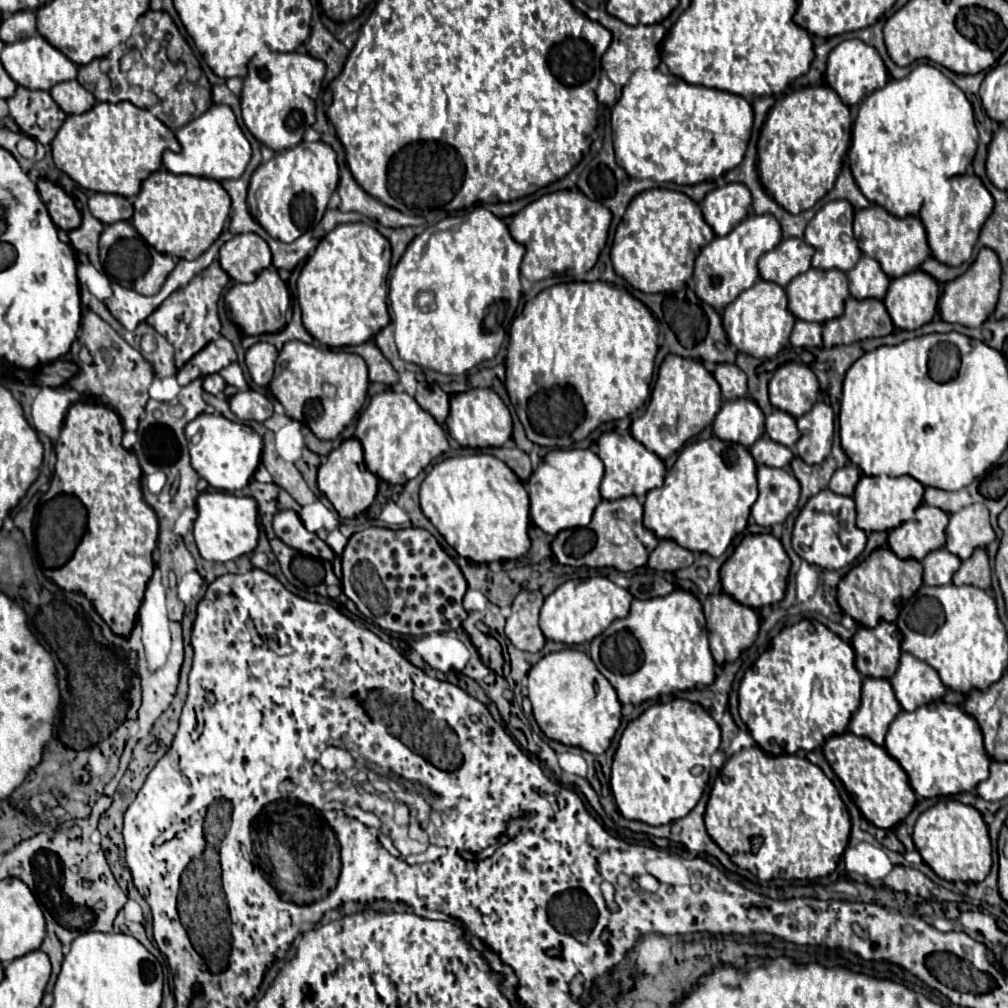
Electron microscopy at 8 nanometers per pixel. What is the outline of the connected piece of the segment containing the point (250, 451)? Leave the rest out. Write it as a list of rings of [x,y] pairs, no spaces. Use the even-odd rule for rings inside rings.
[[[202,413],[194,421],[190,421],[186,425],[186,439],[192,467],[198,471],[200,477],[204,477],[214,489],[220,491],[244,489],[256,473],[264,449],[262,437],[252,427],[234,423],[220,413]]]

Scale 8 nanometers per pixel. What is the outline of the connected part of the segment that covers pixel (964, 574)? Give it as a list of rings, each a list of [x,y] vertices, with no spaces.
[[[974,549],[972,557],[962,561],[960,569],[954,573],[954,585],[974,585],[980,589],[990,587],[990,565],[984,549]]]

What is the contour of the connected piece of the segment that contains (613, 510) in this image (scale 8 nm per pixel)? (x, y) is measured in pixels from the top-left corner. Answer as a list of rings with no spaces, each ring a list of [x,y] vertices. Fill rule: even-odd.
[[[634,495],[614,499],[614,501],[602,501],[598,509],[594,511],[594,517],[590,521],[590,531],[596,535],[596,543],[582,557],[572,557],[570,551],[566,551],[570,533],[566,531],[558,533],[552,541],[552,551],[554,551],[556,561],[562,565],[572,565],[572,567],[586,565],[586,567],[595,569],[613,567],[618,571],[634,571],[648,563],[648,555],[658,545],[658,537],[642,525],[642,505]]]

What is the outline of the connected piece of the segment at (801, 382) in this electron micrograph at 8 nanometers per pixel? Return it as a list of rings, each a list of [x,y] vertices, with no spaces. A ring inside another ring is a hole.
[[[786,363],[778,367],[768,389],[770,403],[792,417],[808,413],[818,399],[818,379],[810,367],[800,363]]]

